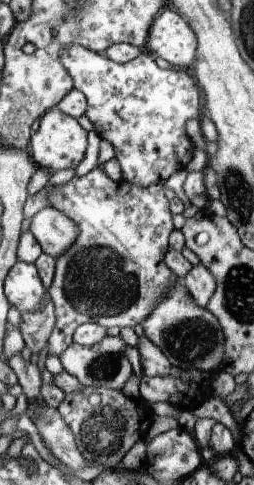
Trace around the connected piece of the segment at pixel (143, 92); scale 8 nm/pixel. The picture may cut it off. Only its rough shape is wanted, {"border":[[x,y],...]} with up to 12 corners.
{"border":[[145,52],[60,53],[126,183],[187,167],[200,89]]}

